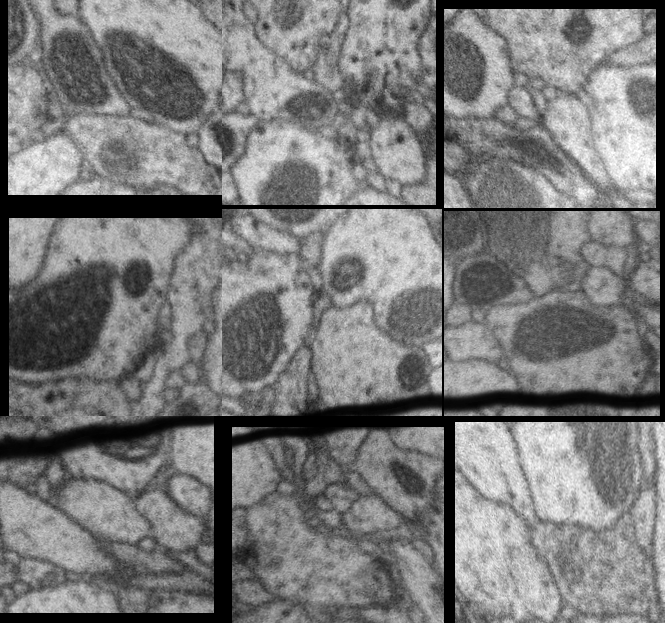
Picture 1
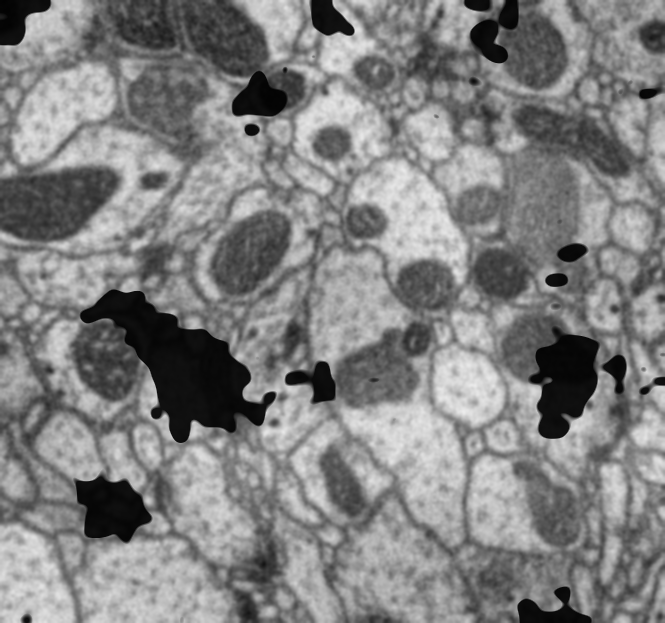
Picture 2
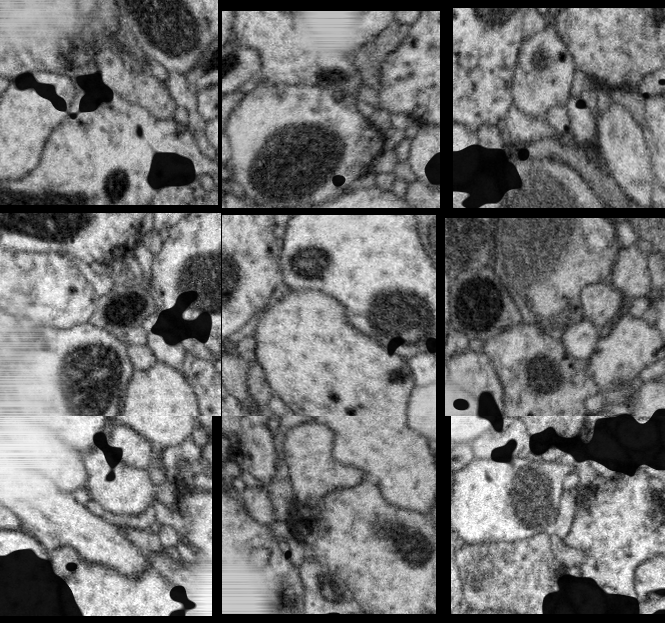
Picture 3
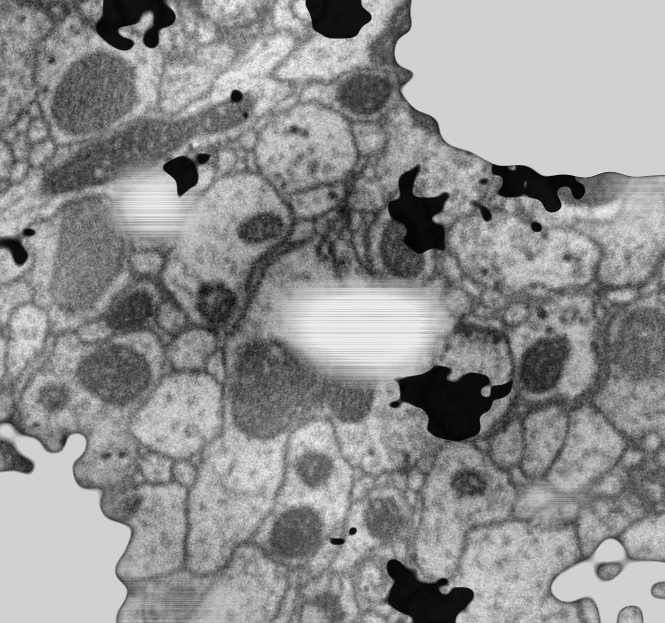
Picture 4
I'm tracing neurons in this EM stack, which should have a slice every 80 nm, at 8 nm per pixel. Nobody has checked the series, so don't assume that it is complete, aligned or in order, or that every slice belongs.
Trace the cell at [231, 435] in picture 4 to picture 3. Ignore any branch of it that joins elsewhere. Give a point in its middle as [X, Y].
[349, 386]

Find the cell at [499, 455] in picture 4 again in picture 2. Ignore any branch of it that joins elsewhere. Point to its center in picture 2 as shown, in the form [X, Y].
[147, 445]

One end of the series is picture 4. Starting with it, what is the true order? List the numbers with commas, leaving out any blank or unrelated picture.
4, 2, 1, 3

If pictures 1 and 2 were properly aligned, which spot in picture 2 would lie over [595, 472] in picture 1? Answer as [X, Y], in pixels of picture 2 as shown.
[533, 519]

